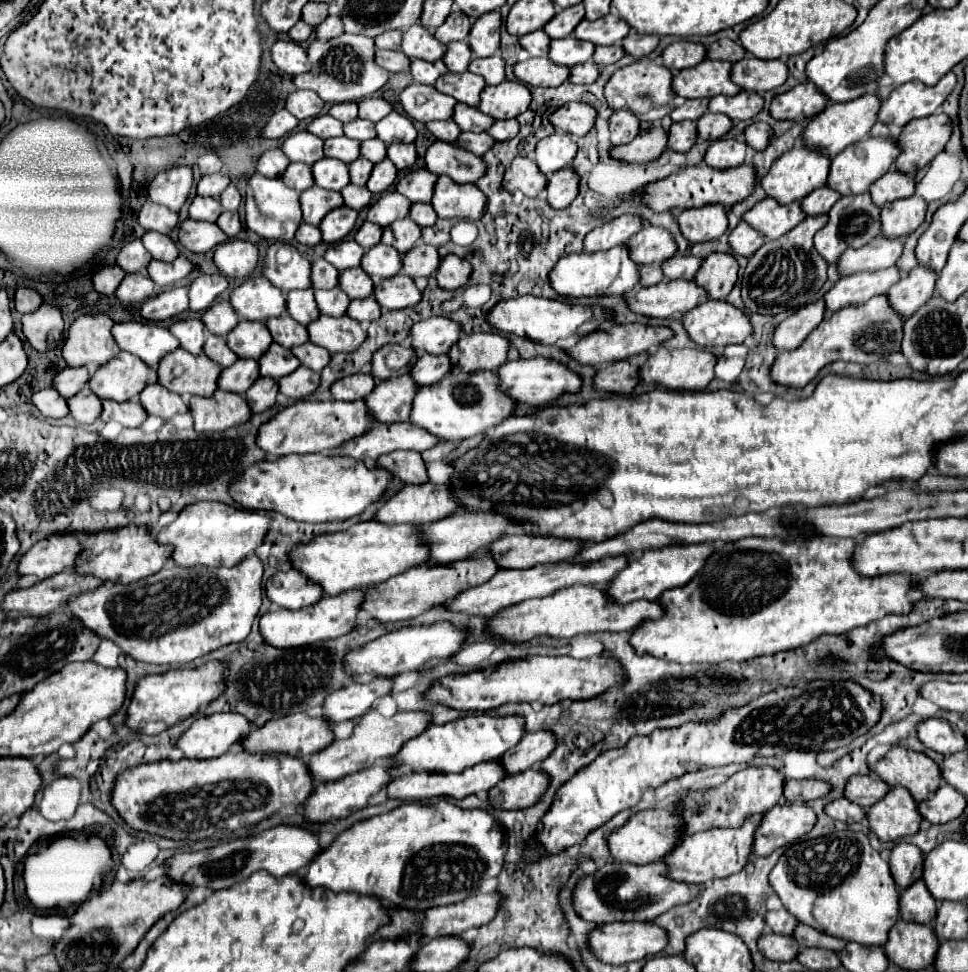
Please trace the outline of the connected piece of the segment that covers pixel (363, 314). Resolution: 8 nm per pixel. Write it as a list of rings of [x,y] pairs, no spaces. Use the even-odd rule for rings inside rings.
[[[367,297],[367,299],[355,299],[351,301],[349,309],[347,309],[347,315],[355,321],[359,321],[361,325],[367,325],[375,319],[379,319],[381,315],[381,307],[379,303],[375,301],[375,297]]]

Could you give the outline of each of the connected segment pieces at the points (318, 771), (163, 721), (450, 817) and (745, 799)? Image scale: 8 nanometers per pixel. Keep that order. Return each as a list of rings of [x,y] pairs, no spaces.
[[[369,711],[367,715],[357,719],[357,725],[355,725],[353,735],[349,739],[343,739],[343,741],[337,739],[329,747],[325,747],[323,751],[315,753],[309,759],[311,773],[315,775],[317,783],[343,779],[343,777],[347,777],[351,773],[357,773],[361,769],[371,767],[381,757],[395,755],[409,739],[423,733],[429,725],[433,725],[429,711],[405,711],[405,713],[397,713],[397,715],[389,717],[389,719],[381,717],[377,711]]]
[[[207,661],[201,667],[195,669],[169,669],[163,675],[145,675],[131,697],[131,705],[127,711],[127,725],[133,731],[141,731],[145,735],[155,735],[159,731],[165,731],[167,727],[173,727],[191,715],[195,715],[199,709],[213,703],[217,697],[225,693],[225,677],[221,673],[229,665],[223,661]]]
[[[445,799],[433,805],[403,803],[389,813],[359,821],[343,831],[325,851],[321,851],[321,855],[311,861],[305,881],[311,887],[327,887],[331,891],[355,891],[361,895],[375,893],[375,897],[387,903],[391,901],[399,907],[425,913],[427,909],[459,903],[475,895],[485,879],[499,875],[505,853],[505,831],[485,809],[461,809]]]
[[[769,765],[741,769],[733,777],[729,777],[727,783],[685,797],[683,833],[691,835],[713,827],[739,827],[747,817],[761,815],[771,807],[775,807],[783,797],[783,787],[785,787],[785,775]]]

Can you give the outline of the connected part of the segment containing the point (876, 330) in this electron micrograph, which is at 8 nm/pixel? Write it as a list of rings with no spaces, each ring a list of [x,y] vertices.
[[[887,295],[871,297],[865,305],[843,307],[833,315],[827,315],[823,323],[793,351],[781,351],[775,365],[771,367],[771,377],[775,383],[789,387],[805,387],[815,375],[833,361],[851,361],[871,365],[887,359],[891,353],[901,351],[905,319],[893,311]]]

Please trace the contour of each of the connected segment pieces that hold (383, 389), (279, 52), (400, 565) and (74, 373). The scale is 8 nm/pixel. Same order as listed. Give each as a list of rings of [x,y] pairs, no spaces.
[[[411,375],[381,381],[367,397],[367,407],[375,411],[375,419],[379,419],[379,423],[409,421],[417,389],[419,385],[411,379]]]
[[[277,41],[271,47],[271,55],[275,65],[289,75],[299,75],[299,73],[307,73],[311,71],[311,61],[307,51],[295,43],[295,41]]]
[[[371,519],[357,521],[345,531],[319,535],[311,543],[299,545],[291,551],[291,561],[303,575],[321,583],[325,595],[339,595],[351,589],[375,587],[411,567],[431,563],[431,549],[415,539],[413,529],[407,531],[405,525],[387,525]]]
[[[67,367],[61,373],[57,373],[57,377],[53,381],[53,387],[65,399],[69,399],[69,397],[77,395],[89,383],[89,379],[91,379],[91,373],[89,373],[87,367],[75,367],[75,369],[73,367]]]

